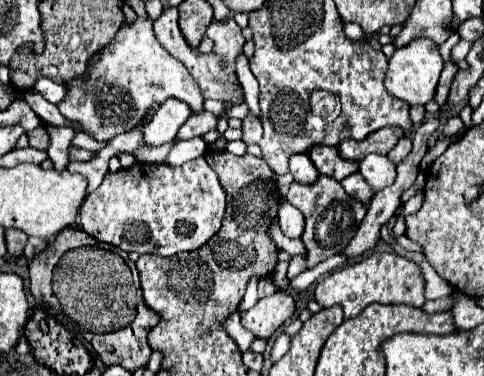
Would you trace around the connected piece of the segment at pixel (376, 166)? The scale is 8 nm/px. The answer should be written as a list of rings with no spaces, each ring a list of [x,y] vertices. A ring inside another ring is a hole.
[[[368,154],[360,162],[360,174],[372,186],[374,192],[390,186],[396,178],[396,166],[384,154]]]

